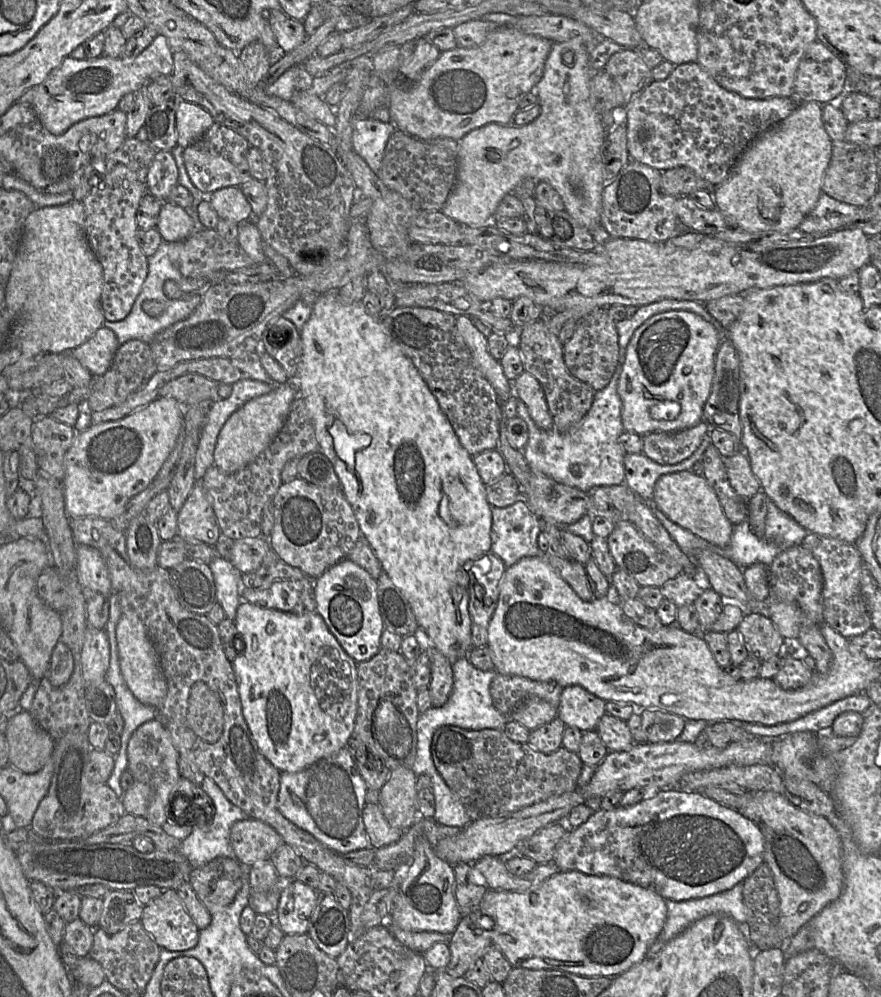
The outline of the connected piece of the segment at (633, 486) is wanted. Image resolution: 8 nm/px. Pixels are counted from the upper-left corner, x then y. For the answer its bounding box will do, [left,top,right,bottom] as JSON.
[624,434,712,505]

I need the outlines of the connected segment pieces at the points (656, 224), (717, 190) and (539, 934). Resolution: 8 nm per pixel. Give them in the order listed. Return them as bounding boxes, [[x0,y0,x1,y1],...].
[[601,160,678,242],[714,101,832,233],[479,871,667,978]]

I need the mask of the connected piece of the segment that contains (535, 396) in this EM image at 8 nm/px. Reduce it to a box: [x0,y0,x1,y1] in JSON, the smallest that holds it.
[514,371,556,430]

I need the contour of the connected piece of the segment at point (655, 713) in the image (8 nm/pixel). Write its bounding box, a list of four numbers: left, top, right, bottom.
[638,709,686,743]

